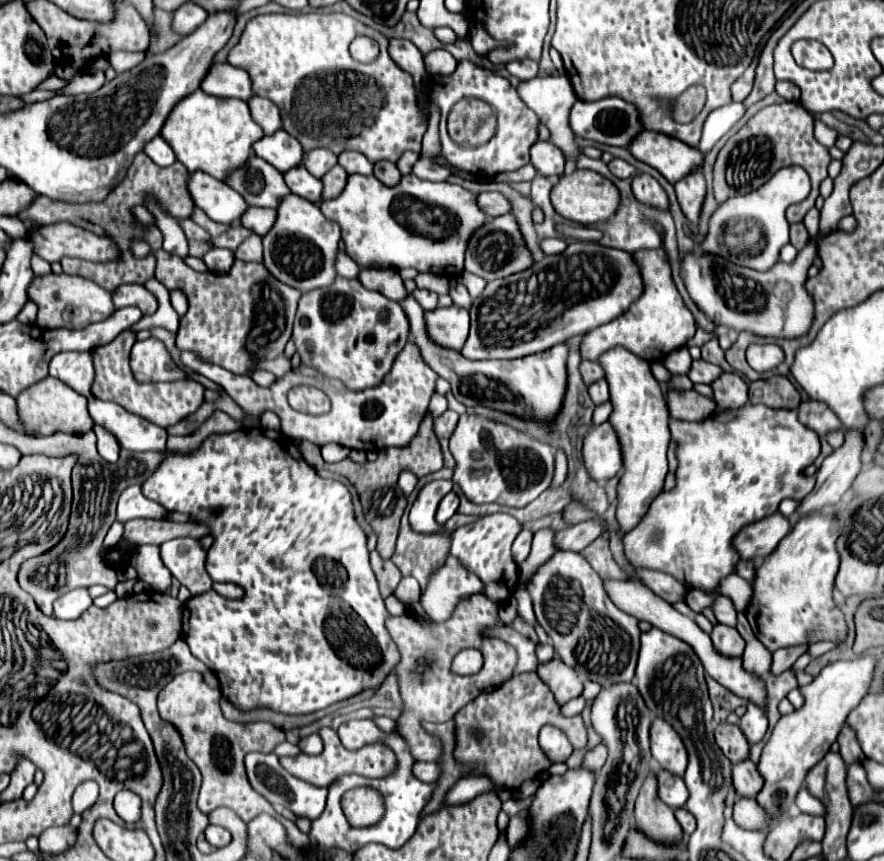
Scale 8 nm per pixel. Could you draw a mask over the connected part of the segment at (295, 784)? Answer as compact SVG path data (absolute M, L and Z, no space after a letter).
M249 753L245 757L245 767L247 767L247 777L251 781L251 785L265 797L269 799L273 805L283 805L289 811L293 811L297 817L305 817L309 821L313 821L315 817L319 817L325 809L325 799L327 799L327 789L325 787L315 787L307 781L301 781L297 777L293 777L289 771L285 771L277 759L275 753Z

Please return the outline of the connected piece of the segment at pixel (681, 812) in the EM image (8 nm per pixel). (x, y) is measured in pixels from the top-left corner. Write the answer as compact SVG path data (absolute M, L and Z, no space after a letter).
M681 807L681 809L677 809L675 811L675 817L677 817L677 821L679 821L679 825L683 827L683 831L685 831L685 835L689 837L691 833L693 833L693 829L695 829L695 817L685 809L685 807Z

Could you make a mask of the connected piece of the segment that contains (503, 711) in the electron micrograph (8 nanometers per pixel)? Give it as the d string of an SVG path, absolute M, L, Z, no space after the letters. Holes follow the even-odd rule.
M521 673L511 677L505 685L495 689L493 693L483 693L473 699L469 705L455 713L455 751L453 757L477 771L481 767L481 775L489 777L495 787L517 789L523 781L537 777L539 773L549 769L549 761L543 757L541 747L537 743L537 733L543 725L557 725L563 731L583 731L583 741L575 739L575 747L587 745L587 731L581 715L563 717L559 713L559 705L551 693L551 689L539 679L537 673ZM473 729L481 729L483 735L473 735Z

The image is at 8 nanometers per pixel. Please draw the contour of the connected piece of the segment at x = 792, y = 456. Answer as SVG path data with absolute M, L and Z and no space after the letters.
M743 405L741 409L717 409L711 417L707 417L705 421L677 421L677 419L671 419L669 421L669 429L671 429L671 439L677 443L677 449L675 449L675 455L677 455L677 461L679 461L679 467L675 471L675 477L677 477L677 485L673 491L669 493L661 493L649 513L645 515L645 519L629 533L623 537L623 545L625 545L625 555L629 559L631 565L635 567L647 567L647 569L657 569L657 571L663 571L663 573L669 573L673 575L675 579L679 579L687 589L695 589L695 587L701 587L701 589L715 589L719 585L719 579L727 577L733 573L733 565L739 561L737 553L733 553L733 549L729 549L729 541L733 537L733 533L737 533L737 529L741 529L741 525L749 525L753 521L761 521L761 517L769 517L771 513L777 511L779 503L783 499L795 499L795 501L801 501L803 497L807 497L811 491L813 491L813 485L816 483L815 476L808 476L805 473L805 467L809 467L815 457L819 455L819 435L811 429L807 429L805 425L799 423L797 419L797 413L795 411L789 411L789 409L771 409L771 407L765 407L765 405Z

